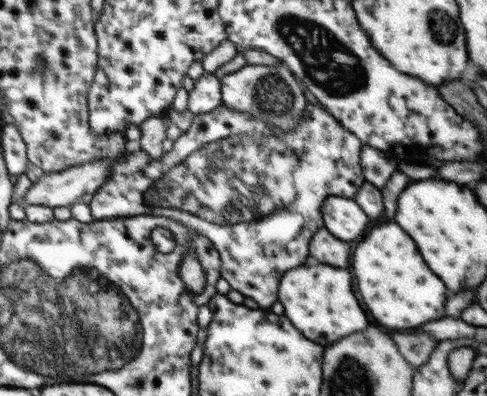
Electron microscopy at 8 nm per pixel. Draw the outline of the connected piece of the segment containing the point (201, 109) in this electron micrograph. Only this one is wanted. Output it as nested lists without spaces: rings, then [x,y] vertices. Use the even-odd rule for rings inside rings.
[[[204,73],[195,80],[194,88],[188,91],[187,108],[195,115],[204,114],[222,104],[221,82],[214,73]]]

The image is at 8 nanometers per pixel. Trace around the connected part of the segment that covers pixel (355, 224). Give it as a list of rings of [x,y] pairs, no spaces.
[[[326,198],[322,212],[330,234],[344,242],[352,242],[360,238],[368,226],[368,216],[354,200],[348,198]]]

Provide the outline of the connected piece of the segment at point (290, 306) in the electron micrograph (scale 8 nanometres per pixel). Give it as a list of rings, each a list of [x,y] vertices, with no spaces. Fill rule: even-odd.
[[[318,264],[318,266],[300,266],[290,270],[280,280],[280,302],[284,305],[284,314],[290,322],[310,338],[311,342],[328,347],[328,344],[360,332],[368,326],[368,316],[362,310],[354,290],[352,276],[348,270]]]

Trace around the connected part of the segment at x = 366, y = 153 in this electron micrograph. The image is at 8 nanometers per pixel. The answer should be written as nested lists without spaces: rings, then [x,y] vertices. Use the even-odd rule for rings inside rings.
[[[362,146],[360,158],[363,177],[379,189],[397,170],[396,162],[385,152],[372,147]]]

